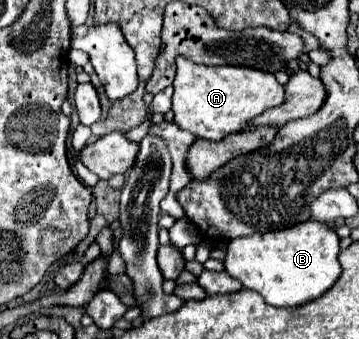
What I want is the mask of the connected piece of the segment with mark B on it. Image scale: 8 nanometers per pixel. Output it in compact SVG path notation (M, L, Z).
M308 219L308 221L304 221L300 225L292 225L288 229L280 229L280 231L272 231L272 233L264 233L264 235L254 233L252 237L238 237L238 239L230 241L228 249L226 249L224 267L246 289L258 291L266 299L266 303L270 303L274 307L298 307L312 299L318 299L342 275L342 267L338 263L338 253L340 253L338 243L340 243L340 239L332 229L328 229L324 223L318 223L316 219Z

